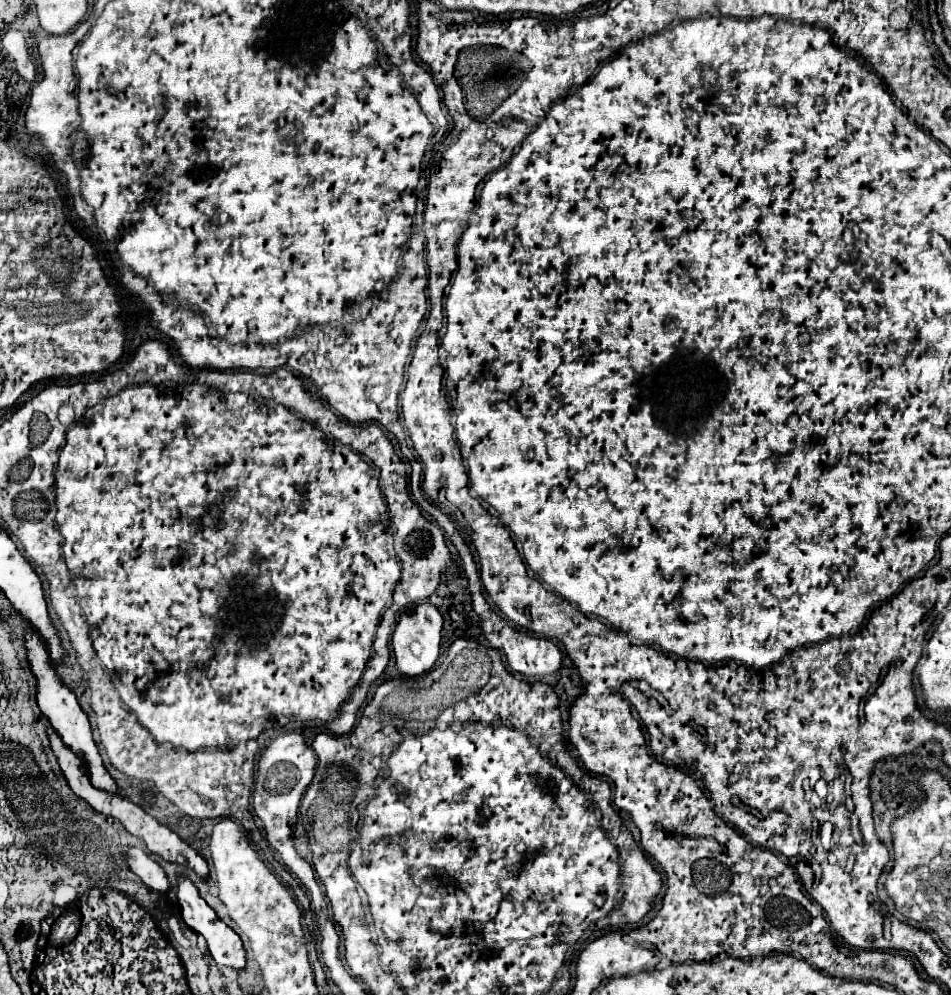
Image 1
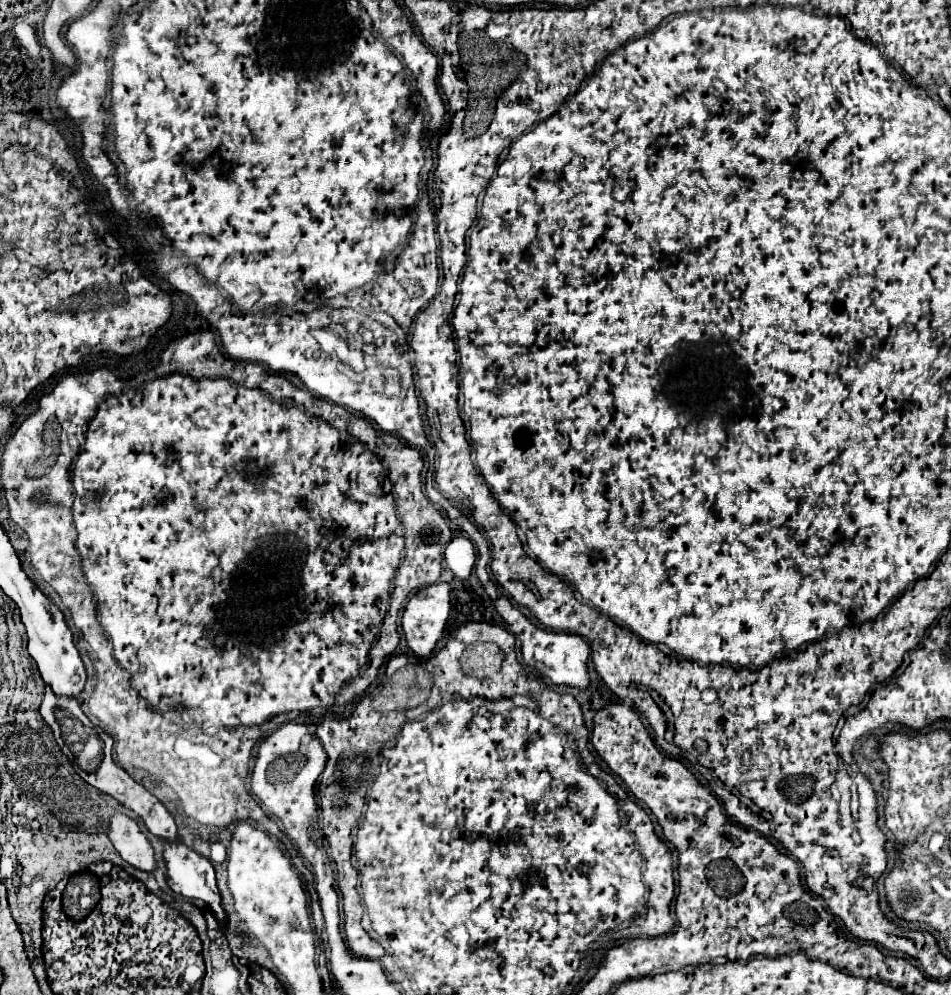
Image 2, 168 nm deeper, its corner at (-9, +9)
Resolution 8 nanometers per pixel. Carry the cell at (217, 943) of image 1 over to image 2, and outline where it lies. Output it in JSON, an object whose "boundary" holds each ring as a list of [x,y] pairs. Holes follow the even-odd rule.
{"boundary":[[[163,841],[163,847],[165,847],[163,859],[165,859],[165,863],[167,863],[165,875],[167,875],[169,887],[171,887],[175,893],[183,895],[183,897],[205,901],[207,907],[209,907],[209,909],[213,911],[213,915],[217,917],[217,921],[225,923],[225,917],[227,917],[227,915],[225,915],[223,907],[221,907],[221,895],[219,895],[219,889],[217,889],[217,883],[215,883],[215,869],[213,869],[211,861],[205,859],[203,855],[199,855],[197,851],[189,849],[189,847],[183,845],[181,841],[173,841],[173,843]]]}

